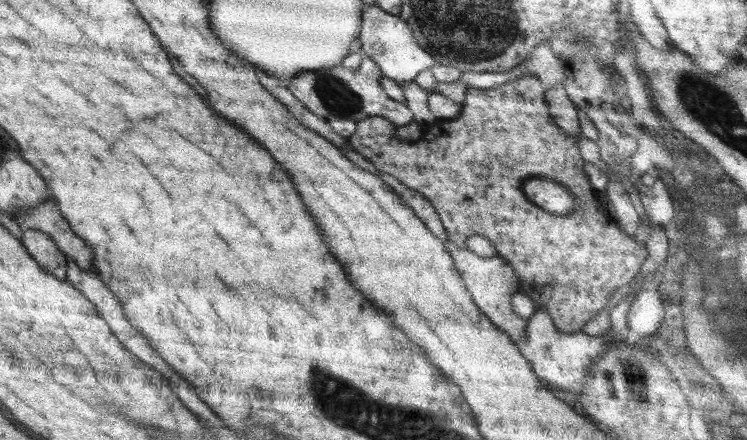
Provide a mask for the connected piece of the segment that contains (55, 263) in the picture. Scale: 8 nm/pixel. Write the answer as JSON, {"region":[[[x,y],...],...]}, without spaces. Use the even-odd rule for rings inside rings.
{"region":[[[27,229],[21,236],[21,243],[46,273],[58,280],[66,280],[68,258],[56,247],[50,235],[42,231]]]}

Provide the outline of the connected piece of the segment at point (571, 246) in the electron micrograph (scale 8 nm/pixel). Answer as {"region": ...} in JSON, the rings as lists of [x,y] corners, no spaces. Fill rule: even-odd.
{"region":[[[520,75],[520,77],[516,77],[516,79],[512,81],[488,89],[467,87],[460,114],[455,119],[437,119],[430,124],[426,124],[422,136],[417,141],[404,144],[404,141],[400,141],[400,139],[396,137],[398,127],[392,121],[378,115],[359,120],[354,134],[346,139],[351,145],[351,148],[354,148],[356,152],[360,152],[366,160],[370,160],[379,171],[395,176],[401,183],[408,185],[408,187],[424,195],[424,197],[434,205],[436,213],[438,213],[438,217],[440,217],[442,221],[442,227],[446,229],[448,239],[456,244],[456,246],[464,249],[468,248],[466,243],[468,243],[468,239],[474,235],[488,238],[500,256],[504,257],[511,268],[514,269],[514,272],[516,272],[518,282],[520,282],[520,292],[526,294],[526,296],[530,296],[530,298],[534,300],[536,310],[548,312],[550,318],[552,318],[556,328],[558,328],[560,332],[572,334],[583,331],[584,326],[586,326],[598,312],[602,312],[602,310],[606,308],[610,296],[612,296],[620,286],[628,284],[628,282],[631,282],[635,276],[639,274],[643,266],[642,264],[649,252],[645,246],[638,245],[634,237],[626,234],[617,223],[610,224],[613,219],[611,214],[608,213],[608,211],[604,211],[604,209],[600,209],[600,192],[593,189],[592,185],[590,185],[590,181],[588,181],[586,173],[584,173],[585,162],[582,156],[580,156],[580,148],[576,146],[576,138],[574,138],[574,136],[568,136],[566,132],[560,131],[560,128],[555,126],[556,124],[554,124],[554,120],[552,120],[552,116],[550,116],[548,110],[548,104],[546,104],[546,100],[544,100],[544,93],[545,86],[536,75]],[[534,177],[548,178],[548,180],[554,180],[554,182],[562,184],[562,186],[574,196],[574,200],[578,202],[578,207],[568,214],[558,216],[536,206],[532,201],[528,200],[523,191],[526,180]]]}

